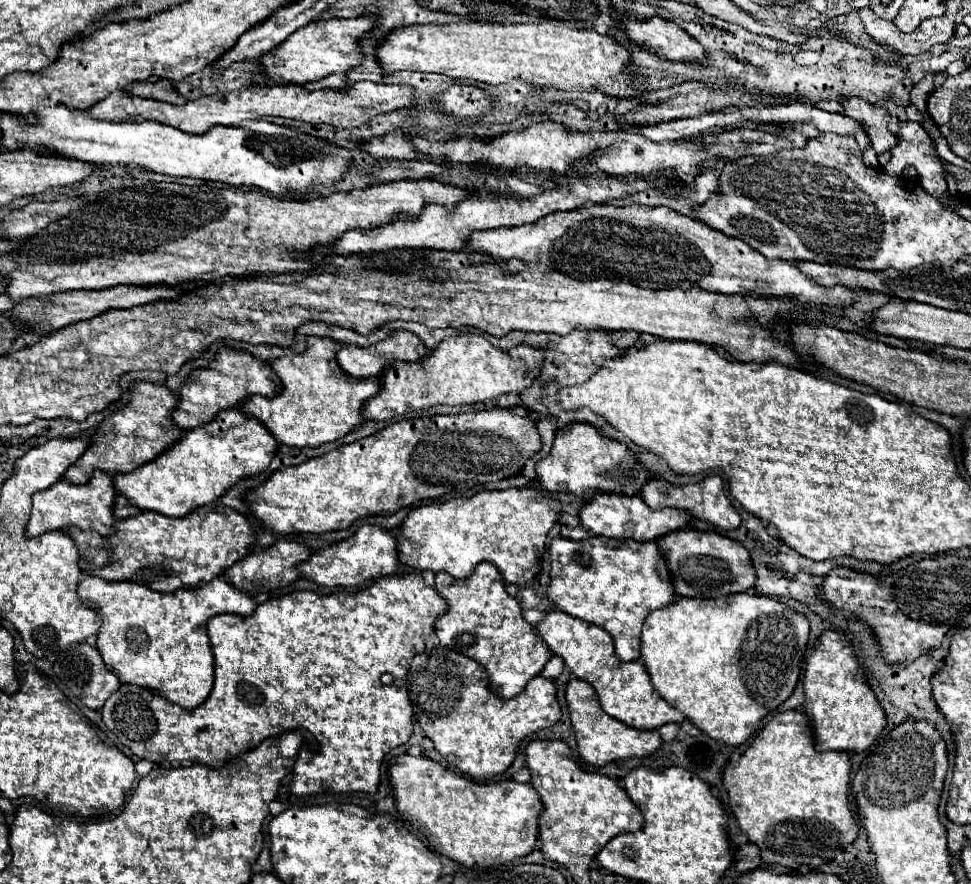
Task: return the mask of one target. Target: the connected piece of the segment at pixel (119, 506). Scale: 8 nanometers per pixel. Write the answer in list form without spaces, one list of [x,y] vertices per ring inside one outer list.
[[[116,496],[116,510],[114,512],[116,512],[116,518],[122,520],[122,518],[130,518],[134,514],[140,514],[140,508],[130,504],[126,496]]]

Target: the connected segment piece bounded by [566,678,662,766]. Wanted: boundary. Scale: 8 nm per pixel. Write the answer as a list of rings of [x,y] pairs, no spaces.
[[[574,678],[574,680],[568,682],[566,702],[568,702],[568,712],[570,712],[572,726],[574,726],[574,734],[576,734],[576,740],[578,740],[578,752],[580,752],[582,760],[592,764],[592,766],[604,766],[612,760],[648,756],[648,754],[656,752],[662,744],[658,730],[644,730],[644,732],[634,730],[634,728],[626,726],[624,722],[608,716],[600,706],[596,690],[586,680]]]

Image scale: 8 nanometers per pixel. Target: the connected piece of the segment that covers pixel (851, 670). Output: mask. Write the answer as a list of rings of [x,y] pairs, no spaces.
[[[826,630],[818,638],[806,662],[804,694],[804,712],[816,728],[816,746],[820,750],[864,752],[886,728],[884,708],[870,690],[866,676],[860,674],[860,664],[852,646],[842,642],[834,630]]]

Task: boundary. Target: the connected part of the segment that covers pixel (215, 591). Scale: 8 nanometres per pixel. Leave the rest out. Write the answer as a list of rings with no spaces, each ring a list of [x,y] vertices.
[[[86,576],[78,584],[78,596],[102,616],[102,626],[98,632],[96,648],[100,650],[104,664],[120,678],[122,684],[138,684],[154,694],[162,694],[166,700],[192,710],[200,706],[214,684],[214,656],[210,648],[210,640],[206,636],[206,622],[216,614],[242,614],[250,616],[258,606],[250,594],[228,584],[224,578],[214,578],[212,582],[200,588],[186,588],[180,592],[154,592],[148,586],[136,582],[106,582],[102,578]]]

